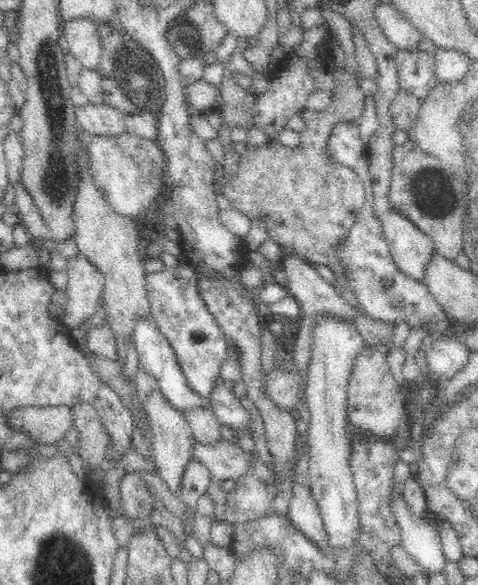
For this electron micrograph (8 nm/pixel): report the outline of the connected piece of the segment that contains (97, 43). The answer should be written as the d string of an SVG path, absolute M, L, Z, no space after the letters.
M79 17L61 25L68 53L73 54L83 68L95 69L98 66L102 54L100 23L93 17Z

